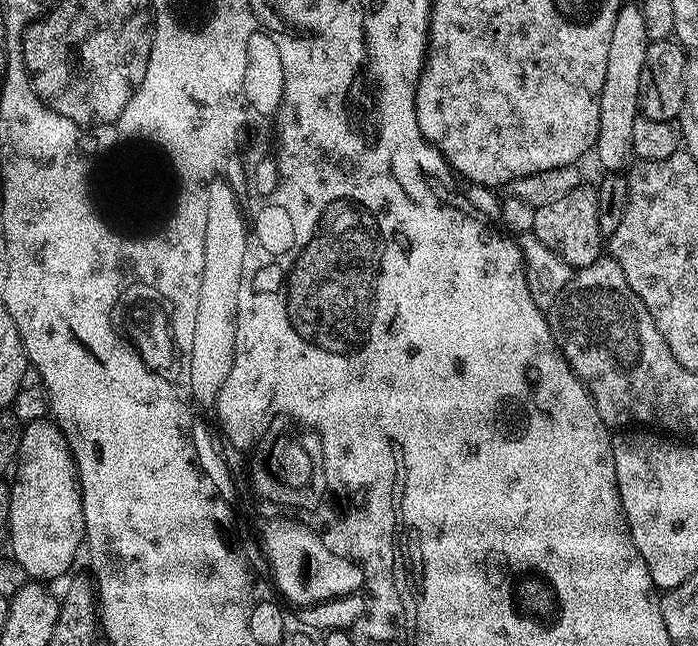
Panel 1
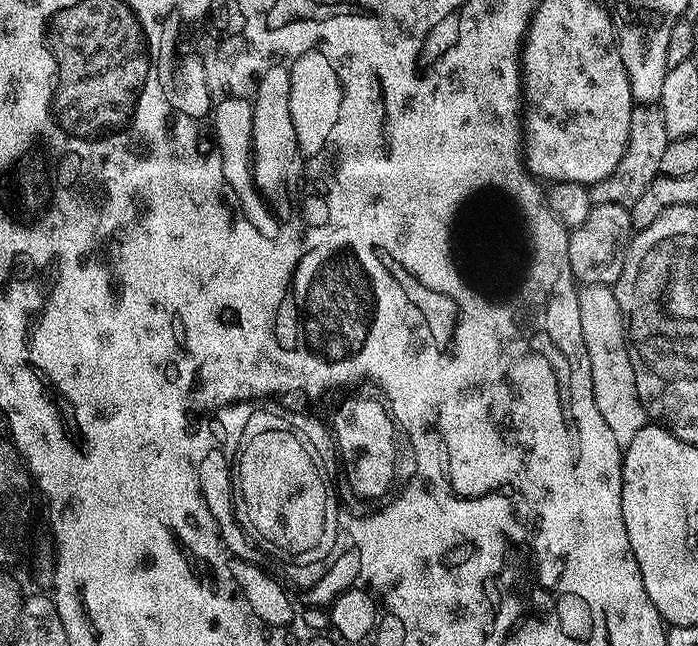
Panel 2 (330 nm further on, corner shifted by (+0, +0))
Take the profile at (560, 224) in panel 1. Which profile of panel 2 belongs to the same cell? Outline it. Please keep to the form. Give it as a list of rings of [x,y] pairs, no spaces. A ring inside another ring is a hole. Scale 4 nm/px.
[[[596,204],[582,226],[568,233],[570,242],[570,270],[581,285],[605,284],[615,286],[622,278],[628,247],[634,229],[632,213],[623,204]]]

